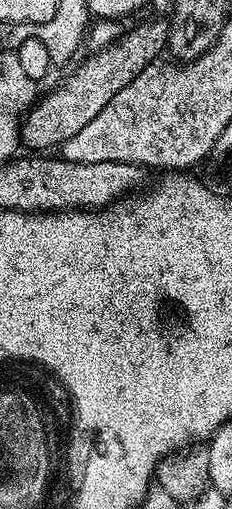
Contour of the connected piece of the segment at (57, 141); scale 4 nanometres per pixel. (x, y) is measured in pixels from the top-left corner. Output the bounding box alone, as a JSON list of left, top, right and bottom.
[20,20,170,151]

